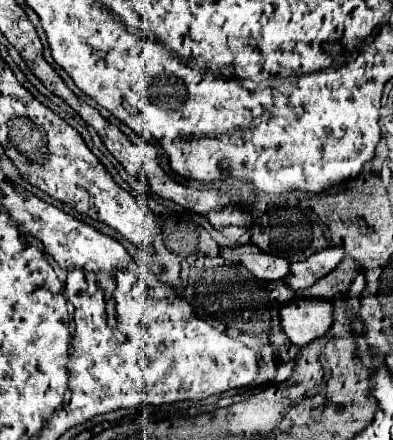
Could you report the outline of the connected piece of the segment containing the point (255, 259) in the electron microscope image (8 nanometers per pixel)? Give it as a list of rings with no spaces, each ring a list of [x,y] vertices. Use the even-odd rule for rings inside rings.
[[[245,244],[245,246],[237,246],[237,248],[223,248],[221,256],[225,256],[227,260],[235,260],[241,266],[245,266],[253,276],[261,278],[261,280],[285,280],[285,276],[289,274],[289,262],[281,256],[269,254],[259,250],[253,244]],[[231,250],[235,250],[235,254],[231,254]]]

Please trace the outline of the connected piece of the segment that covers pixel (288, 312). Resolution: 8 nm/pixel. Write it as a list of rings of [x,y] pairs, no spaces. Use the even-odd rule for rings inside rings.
[[[295,296],[281,306],[281,326],[295,346],[309,346],[333,326],[335,306],[325,298]]]

